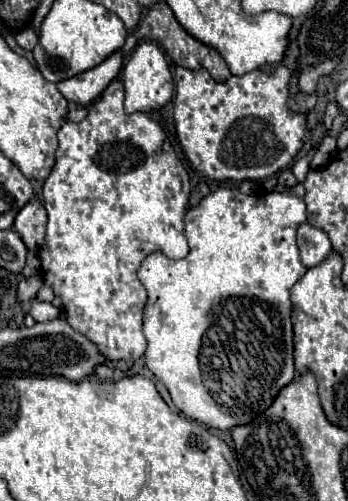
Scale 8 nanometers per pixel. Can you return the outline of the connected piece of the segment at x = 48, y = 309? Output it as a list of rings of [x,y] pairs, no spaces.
[[[33,300],[33,306],[31,306],[31,316],[37,320],[37,322],[47,322],[47,320],[53,320],[53,318],[65,318],[65,312],[59,310],[49,304],[49,302],[39,302],[39,300]]]

